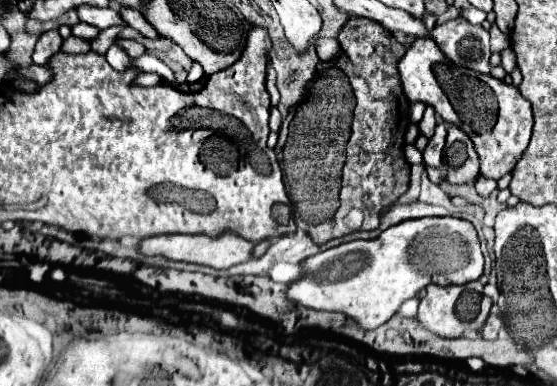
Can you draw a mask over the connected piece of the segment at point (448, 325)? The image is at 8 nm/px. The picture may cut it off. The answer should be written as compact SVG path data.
M427 285L425 295L421 297L419 303L419 311L417 311L417 321L431 333L445 337L445 339L457 339L463 335L463 331L467 329L475 329L479 331L485 323L483 321L461 321L455 315L455 301L457 297L469 289L471 285L449 285L449 287L441 287L441 285Z

